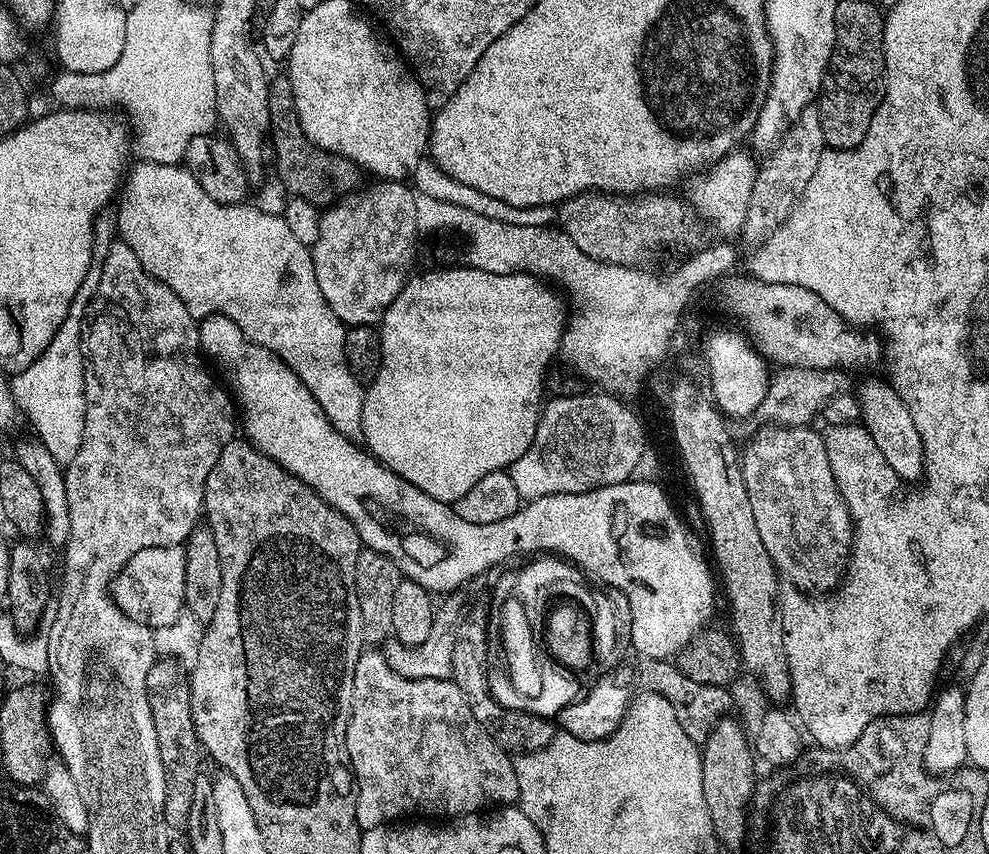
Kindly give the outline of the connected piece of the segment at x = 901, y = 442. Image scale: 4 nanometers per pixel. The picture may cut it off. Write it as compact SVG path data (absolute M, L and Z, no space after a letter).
M876 376L861 382L858 399L862 426L868 431L870 438L874 438L876 448L882 450L882 458L886 458L894 474L898 474L901 480L919 481L924 474L922 434L918 426L914 426L914 418L910 415L910 410L906 410L906 402L902 402L887 379L879 380Z

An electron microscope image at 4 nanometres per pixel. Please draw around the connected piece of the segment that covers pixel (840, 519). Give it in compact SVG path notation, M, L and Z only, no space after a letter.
M765 423L764 428L760 428L748 440L748 445L743 445L742 451L739 453L740 469L742 470L742 478L746 482L746 494L750 494L750 506L754 509L754 523L758 526L758 534L762 534L762 546L766 546L766 550L770 554L770 558L774 562L777 573L791 587L800 589L804 594L828 594L833 590L839 589L841 580L845 579L846 569L848 567L848 557L853 555L854 547L852 544L852 519L848 513L846 502L842 498L842 494L838 490L838 486L834 482L834 470L830 470L830 458L826 454L826 446L824 445L824 437L820 432L815 432L815 427L790 426L789 424Z

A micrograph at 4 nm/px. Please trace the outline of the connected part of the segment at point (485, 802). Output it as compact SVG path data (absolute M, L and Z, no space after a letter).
M365 650L360 653L358 662L354 666L354 694L352 695L352 713L350 722L346 726L346 750L348 751L348 761L352 764L352 774L356 781L356 821L363 830L382 826L399 821L401 818L455 818L457 816L468 816L472 812L483 812L493 806L512 806L519 801L518 794L518 774L513 757L482 730L482 726L470 714L470 706L458 690L458 686L452 683L451 679L431 680L422 678L421 680L411 680L402 678L402 674L394 674L390 670L390 662L386 662L383 651Z

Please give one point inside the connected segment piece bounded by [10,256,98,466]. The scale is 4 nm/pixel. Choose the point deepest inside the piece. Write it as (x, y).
(50, 391)

